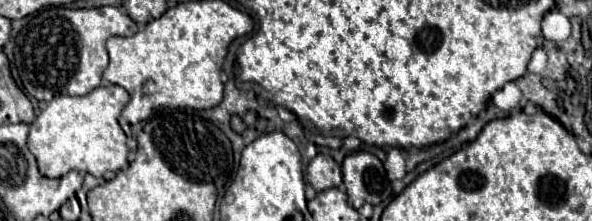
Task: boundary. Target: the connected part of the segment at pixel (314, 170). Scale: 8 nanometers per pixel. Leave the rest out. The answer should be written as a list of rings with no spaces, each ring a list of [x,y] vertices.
[[[317,154],[307,168],[307,180],[315,190],[327,190],[327,188],[339,188],[341,178],[341,166],[327,154]]]

